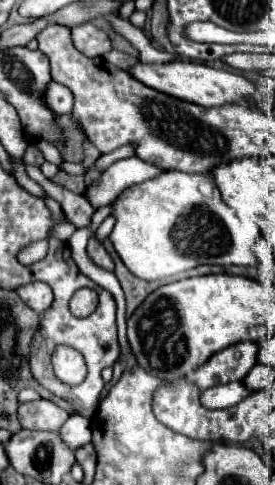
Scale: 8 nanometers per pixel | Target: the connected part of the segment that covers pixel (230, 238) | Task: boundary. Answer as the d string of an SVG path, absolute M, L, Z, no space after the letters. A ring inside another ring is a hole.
M166 170L158 178L146 180L138 186L130 186L118 198L112 216L116 216L116 226L110 234L110 240L120 254L128 270L142 280L162 280L174 274L186 272L200 264L236 264L252 266L258 264L250 248L250 240L244 240L240 234L240 220L236 212L224 204L218 186L208 174L186 174L180 170Z

